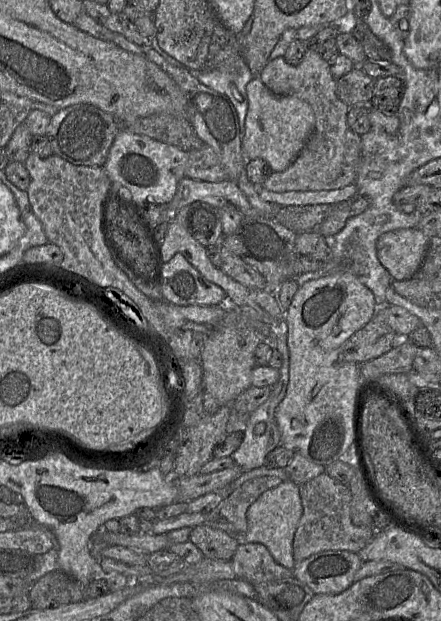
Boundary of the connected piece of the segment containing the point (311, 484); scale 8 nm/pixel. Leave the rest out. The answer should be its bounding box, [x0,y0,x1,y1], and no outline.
[293,473,372,563]

